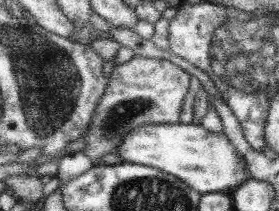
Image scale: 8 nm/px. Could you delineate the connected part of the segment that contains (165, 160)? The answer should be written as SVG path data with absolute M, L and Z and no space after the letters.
M143 124L131 131L116 147L118 155L125 162L137 163L149 167L157 167L179 179L182 179L191 189L199 193L229 192L231 193L250 177L246 170L246 161L238 152L238 148L231 143L225 133L213 133L202 124Z

